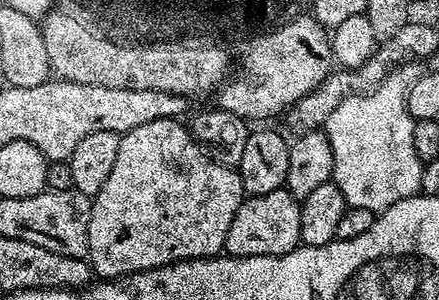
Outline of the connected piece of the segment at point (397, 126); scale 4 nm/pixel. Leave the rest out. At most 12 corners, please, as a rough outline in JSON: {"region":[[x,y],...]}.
{"region":[[390,69],[324,124],[346,207],[380,212],[420,191],[419,74]]}

